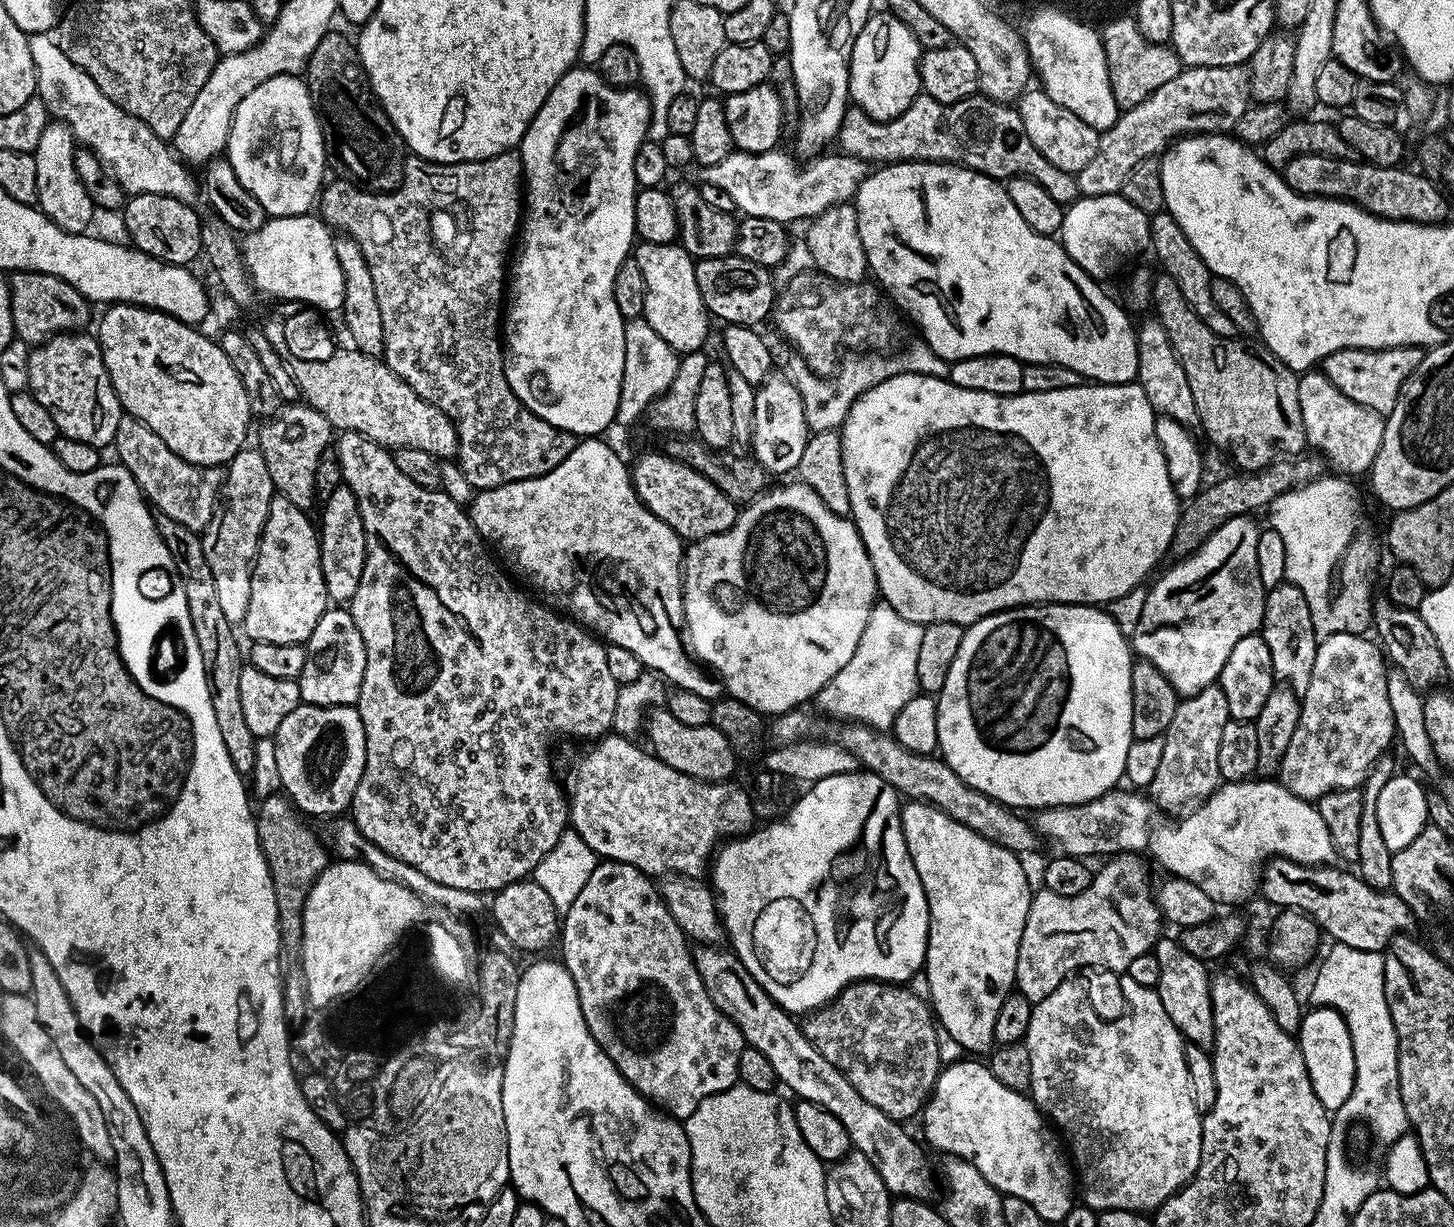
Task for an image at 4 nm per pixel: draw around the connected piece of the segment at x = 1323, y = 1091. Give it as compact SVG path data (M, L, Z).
M1309 1007L1300 1020L1298 1043L1310 1074L1310 1086L1314 1086L1314 1094L1318 1094L1318 1102L1322 1102L1330 1114L1336 1114L1344 1103L1347 1105L1353 1099L1352 1091L1358 1083L1354 1046L1344 1015L1333 1008Z

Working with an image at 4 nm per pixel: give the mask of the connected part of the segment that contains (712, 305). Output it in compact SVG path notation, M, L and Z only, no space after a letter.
M733 254L696 260L696 277L704 307L715 319L717 316L718 319L724 320L725 325L760 326L767 316L769 319L773 315L778 288L775 288L777 285L769 269L754 262L746 262L746 258Z

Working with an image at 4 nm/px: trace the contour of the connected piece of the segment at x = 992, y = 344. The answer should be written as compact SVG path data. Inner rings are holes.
M910 160L906 164L885 164L869 171L868 176L858 186L854 197L858 214L858 235L862 237L862 250L866 250L869 273L875 283L886 293L887 299L901 313L916 319L920 327L922 340L932 348L934 354L944 361L961 360L982 354L1006 354L1018 358L1025 365L1057 364L1060 368L1069 368L1077 372L1080 378L1097 384L1131 384L1136 380L1138 370L1138 346L1136 345L1136 328L1131 324L1129 313L1119 303L1115 304L1093 277L1085 272L1066 254L1059 239L1043 236L1022 219L1014 202L1010 202L1008 189L999 180L993 180L982 172L961 168L959 164L935 164L929 160Z

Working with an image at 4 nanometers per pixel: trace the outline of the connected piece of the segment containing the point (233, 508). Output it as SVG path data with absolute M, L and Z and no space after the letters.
M245 446L226 465L224 486L220 490L216 511L202 533L206 562L214 573L214 583L218 594L218 603L222 606L222 614L226 614L226 622L234 626L243 625L246 618L246 606L250 606L250 582L252 566L256 563L256 552L260 548L260 536L264 532L264 523L268 517L268 507L272 501L274 489L270 470L266 468L266 458L262 458L259 447Z

